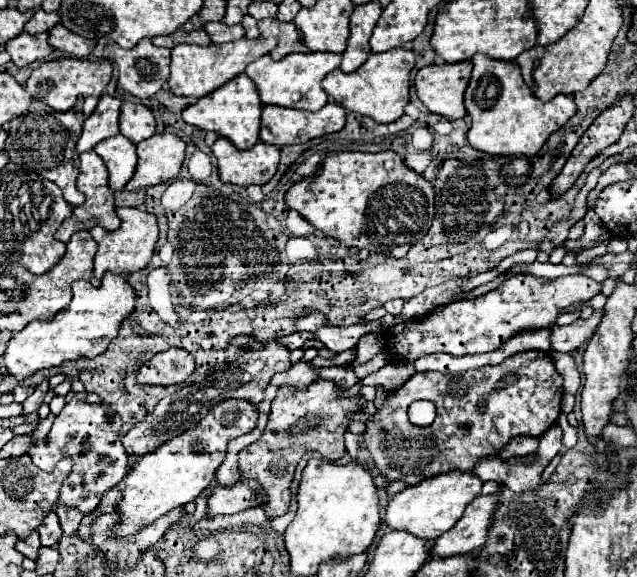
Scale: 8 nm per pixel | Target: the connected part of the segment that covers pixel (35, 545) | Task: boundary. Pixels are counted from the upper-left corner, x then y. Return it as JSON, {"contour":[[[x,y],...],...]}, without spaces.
{"contour":[[[32,532],[32,536],[28,536],[26,540],[18,540],[18,542],[16,542],[16,550],[18,550],[22,556],[32,558],[32,560],[38,558],[38,548],[40,548],[38,532]]]}

